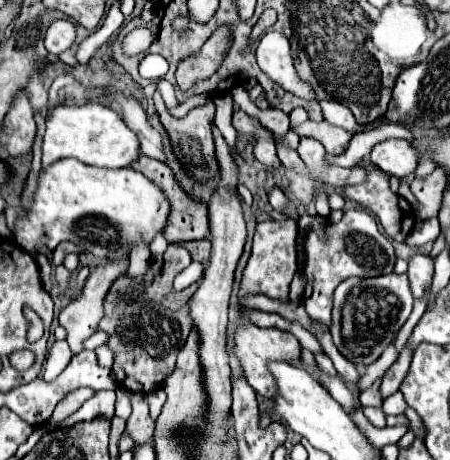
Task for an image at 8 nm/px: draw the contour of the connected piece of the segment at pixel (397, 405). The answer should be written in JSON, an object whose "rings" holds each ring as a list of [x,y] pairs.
{"rings":[[[396,391],[396,393],[392,393],[390,397],[386,397],[384,403],[382,403],[382,409],[384,409],[384,413],[388,413],[388,415],[400,415],[400,413],[404,413],[406,401],[404,401],[402,393]]]}

